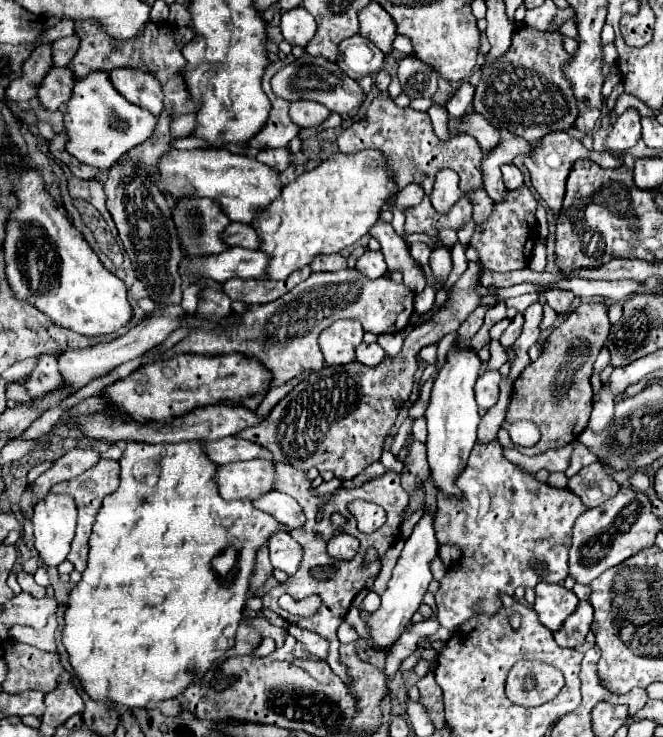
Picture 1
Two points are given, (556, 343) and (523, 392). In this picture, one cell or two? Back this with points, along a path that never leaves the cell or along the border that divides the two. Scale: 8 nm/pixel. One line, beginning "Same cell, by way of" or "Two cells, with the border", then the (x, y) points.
Same cell, by way of (546, 367)

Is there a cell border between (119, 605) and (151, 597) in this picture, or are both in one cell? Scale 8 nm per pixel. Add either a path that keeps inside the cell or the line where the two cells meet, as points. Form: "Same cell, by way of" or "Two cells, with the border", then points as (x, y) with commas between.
Same cell, by way of (135, 604)

